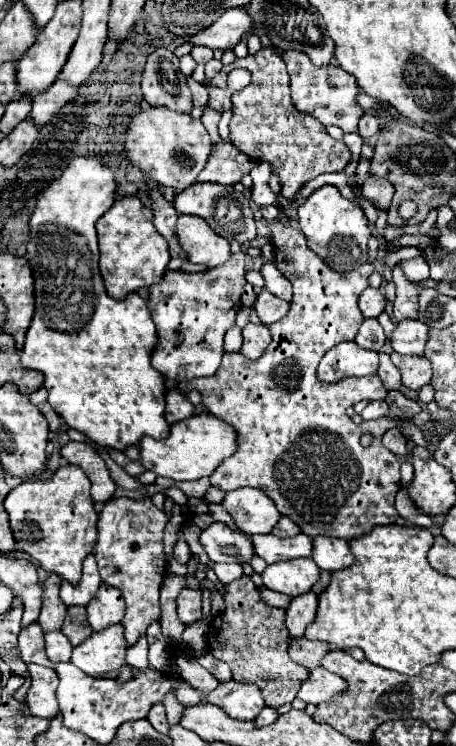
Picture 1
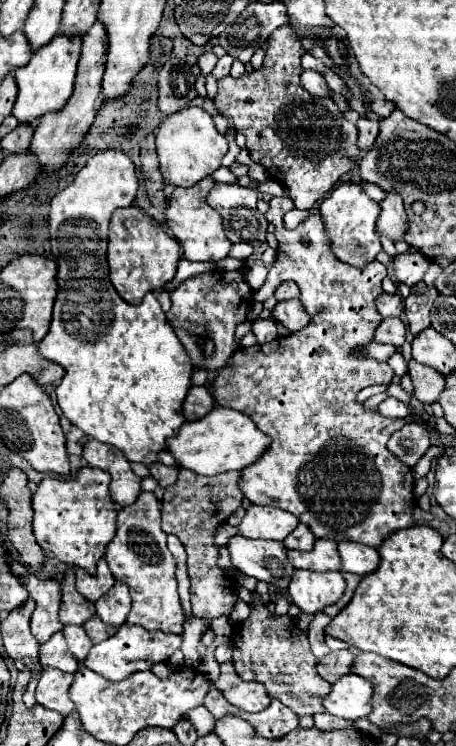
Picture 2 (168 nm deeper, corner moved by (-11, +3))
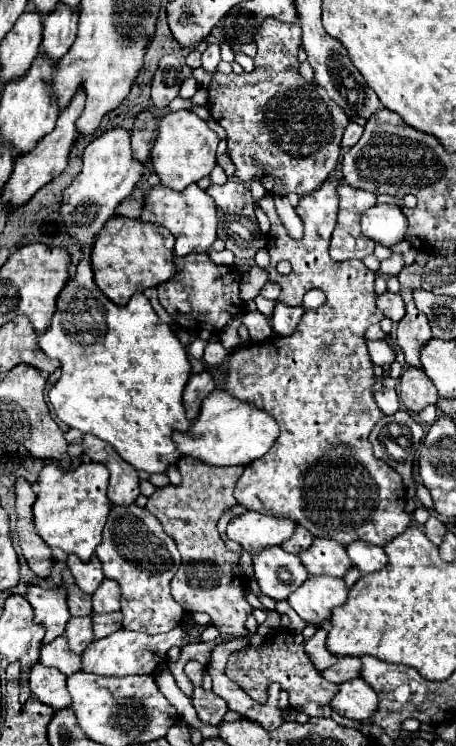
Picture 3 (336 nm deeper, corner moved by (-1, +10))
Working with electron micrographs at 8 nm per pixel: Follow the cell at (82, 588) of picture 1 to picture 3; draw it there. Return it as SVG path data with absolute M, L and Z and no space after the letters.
M70 554L66 564L68 564L78 588L82 592L86 592L86 594L92 594L98 588L98 584L104 580L102 566L100 566L100 562L96 558L92 558L90 562L82 562L78 556Z

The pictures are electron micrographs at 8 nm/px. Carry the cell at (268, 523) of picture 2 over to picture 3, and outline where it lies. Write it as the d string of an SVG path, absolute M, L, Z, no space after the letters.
M244 512L230 520L226 534L230 540L242 544L246 552L256 552L266 546L280 546L294 532L296 524L290 518L260 514L260 512Z

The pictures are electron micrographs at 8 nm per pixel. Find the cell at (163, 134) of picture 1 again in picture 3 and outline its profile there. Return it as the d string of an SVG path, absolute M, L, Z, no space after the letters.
M178 110L168 112L158 122L158 134L152 142L152 166L154 172L160 176L160 182L172 190L184 190L188 184L198 182L200 178L208 176L216 164L216 148L218 148L218 136L214 130L208 128L208 124L198 118L192 110Z

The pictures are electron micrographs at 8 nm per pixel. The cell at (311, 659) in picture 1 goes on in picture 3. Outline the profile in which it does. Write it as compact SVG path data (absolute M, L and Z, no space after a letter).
M344 656L342 662L336 662L334 666L322 670L320 674L322 674L328 682L340 684L340 682L358 678L358 676L360 676L360 668L362 668L362 664L360 664L360 658L358 658L358 656Z

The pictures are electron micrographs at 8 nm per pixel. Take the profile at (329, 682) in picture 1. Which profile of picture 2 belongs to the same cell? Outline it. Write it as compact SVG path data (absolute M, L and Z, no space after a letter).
M344 675L334 685L328 697L324 697L324 707L330 715L342 719L368 717L372 701L372 683L360 675Z

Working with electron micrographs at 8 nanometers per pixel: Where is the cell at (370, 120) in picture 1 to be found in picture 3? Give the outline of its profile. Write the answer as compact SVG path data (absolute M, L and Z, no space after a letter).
M350 122L350 124L346 126L346 130L344 130L344 136L342 136L342 148L344 148L344 150L346 150L346 148L352 148L352 146L360 140L362 132L364 132L364 128L362 128L360 124Z

